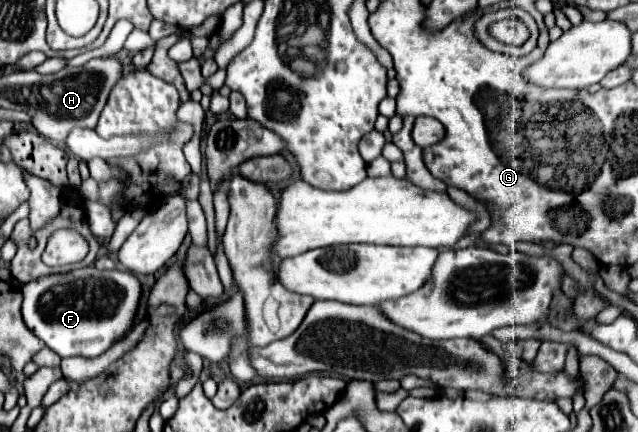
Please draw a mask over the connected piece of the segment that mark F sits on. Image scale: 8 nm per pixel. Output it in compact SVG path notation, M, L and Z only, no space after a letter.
M86 266L80 270L72 270L66 274L50 274L42 276L34 282L22 286L22 320L28 330L36 334L48 348L52 348L58 356L86 356L94 358L106 352L114 342L118 342L128 330L134 326L134 316L138 312L142 284L132 272L124 270L98 270L96 266Z

